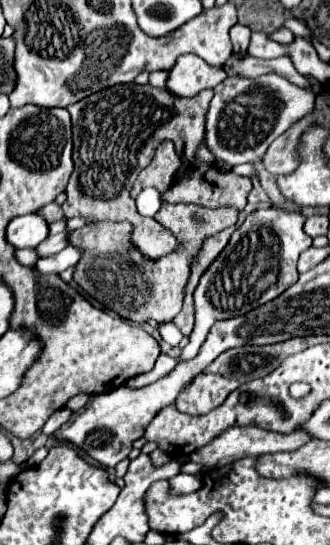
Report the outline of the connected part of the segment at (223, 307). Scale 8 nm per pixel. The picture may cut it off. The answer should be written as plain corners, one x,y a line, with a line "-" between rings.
263,208
247,216
247,220
231,234
223,252
203,272
193,292
195,328
189,336
189,344
181,350
181,356
177,358
159,356
151,372
129,379
126,386
141,388
159,380
161,376
171,372
177,362
191,360
197,356
213,322
247,314
249,310
277,298
291,284
295,284
299,278
297,272
299,254
311,246
311,238
303,232
303,222
305,218
297,210
283,210
283,208

